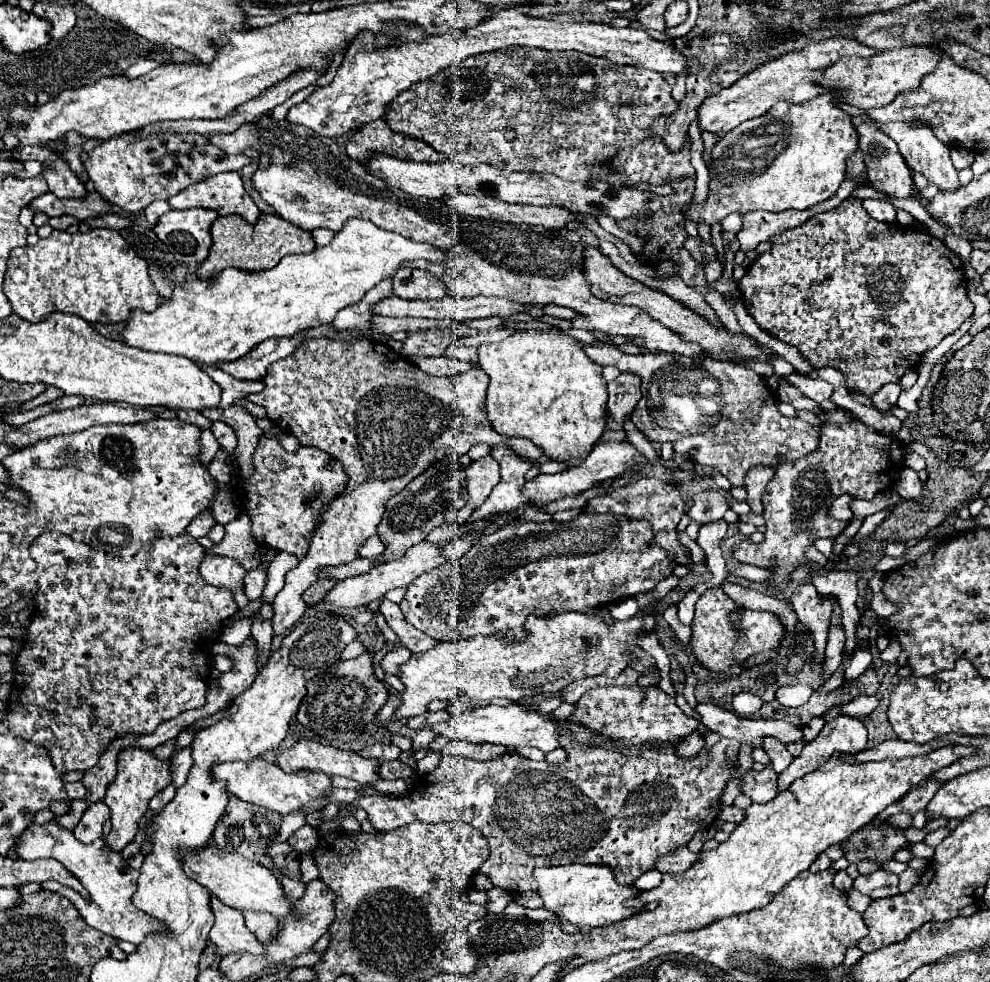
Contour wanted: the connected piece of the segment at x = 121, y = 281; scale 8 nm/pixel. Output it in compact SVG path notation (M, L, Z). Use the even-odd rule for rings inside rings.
M91 229L87 233L53 231L37 245L11 251L3 291L13 313L37 323L53 311L73 313L89 323L127 321L133 309L155 311L159 293L149 279L147 261L131 251L129 243L113 229Z

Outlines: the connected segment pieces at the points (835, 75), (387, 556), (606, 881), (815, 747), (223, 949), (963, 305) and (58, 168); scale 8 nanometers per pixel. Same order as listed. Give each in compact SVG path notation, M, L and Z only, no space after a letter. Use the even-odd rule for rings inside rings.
M899 47L899 49L889 49L873 59L861 59L861 57L851 57L851 59L841 59L839 63L833 63L827 67L819 83L827 89L845 89L841 95L841 101L861 107L861 109L873 109L873 107L885 107L895 99L897 93L911 91L915 89L925 75L929 75L941 59L939 51L933 51L931 47Z
M445 457L439 463L433 463L425 473L415 477L401 493L391 497L389 503L385 505L383 521L377 527L377 535L387 545L383 557L379 557L379 559L359 557L359 559L347 563L347 565L341 565L341 567L327 567L323 571L323 579L343 581L347 577L355 577L355 575L367 573L367 571L371 571L371 567L375 567L375 565L379 565L383 561L391 561L391 559L403 557L403 553L409 547L413 547L415 543L423 541L435 527L439 527L443 523L443 517L445 517L447 511L461 509L465 505L467 499L465 499L465 491L463 491L463 481L465 481L465 473L459 467L457 457Z
M571 863L561 867L535 867L533 879L539 885L537 895L541 897L543 907L571 925L605 927L617 923L619 919L627 919L635 913L625 905L625 901L633 899L639 891L631 885L617 885L609 867L581 865L581 863Z
M837 715L833 721L827 721L823 725L821 733L813 741L805 743L801 755L797 755L793 759L793 763L783 773L779 773L779 791L785 791L793 779L815 771L833 753L857 753L857 751L863 751L865 747L867 747L867 729L865 729L863 721L857 717L851 717L851 715Z
M211 897L211 909L215 913L215 925L209 939L217 945L217 955L225 957L229 953L253 953L265 955L265 947L255 939L255 935L245 927L245 917L241 911L219 903Z
M849 197L837 209L775 235L771 243L773 249L759 255L739 281L747 313L769 335L797 347L815 369L827 365L843 371L849 391L855 389L871 397L885 383L901 381L903 373L915 367L925 351L939 345L945 335L973 315L961 257L919 227L875 221L863 209L861 199Z
M25 147L23 151L15 149L13 151L15 159L37 159L41 161L47 171L43 171L47 183L49 183L49 191L55 193L57 197L83 197L87 191L83 187L83 183L77 179L77 175L71 171L65 153L63 155L55 155L55 151L47 151L47 147Z

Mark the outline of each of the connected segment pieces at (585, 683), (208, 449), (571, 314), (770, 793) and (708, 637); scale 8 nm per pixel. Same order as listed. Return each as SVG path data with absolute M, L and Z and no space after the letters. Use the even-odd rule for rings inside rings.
M595 677L575 681L575 683L571 683L563 689L563 699L569 701L569 703L577 703L577 699L581 699L591 689L595 689Z
M202 429L201 455L199 455L201 463L209 465L209 461L211 461L213 455L217 453L217 449L219 449L219 443L217 443L217 439L215 439L215 435L213 435L212 431L210 429Z
M547 305L547 307L541 307L545 315L549 317L555 317L555 319L575 319L575 311L567 309L567 307L559 307L559 305Z
M771 764L767 765L761 773L749 771L743 777L743 793L753 799L753 803L767 803L777 795L777 773Z
M711 587L699 597L695 605L695 619L691 623L691 631L693 631L689 641L691 653L707 671L713 673L723 673L733 667L743 667L749 657L755 657L763 651L777 651L781 641L785 639L785 627L779 615L769 611L735 609L733 599L727 597L721 587ZM733 613L739 615L737 623L729 621Z

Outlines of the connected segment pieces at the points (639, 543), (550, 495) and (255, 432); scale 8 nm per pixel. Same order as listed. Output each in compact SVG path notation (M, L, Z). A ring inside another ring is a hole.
M581 513L567 523L519 521L507 525L503 533L503 537L497 535L487 541L481 539L459 561L447 561L445 565L419 575L407 587L407 593L399 605L405 619L415 629L437 641L457 641L473 635L491 637L499 633L511 641L519 641L527 637L523 623L529 615L547 617L559 611L589 613L595 607L609 607L619 599L653 589L661 579L669 577L677 565L675 559L653 541L653 531L647 521L631 521L611 513Z
M611 441L611 443L599 443L593 447L593 451L587 455L587 461L583 465L577 465L577 467L569 467L561 473L555 473L555 475L537 475L533 479L529 479L521 493L529 499L529 503L537 509L543 509L545 505L549 505L551 501L557 501L557 499L565 499L565 497L575 497L587 489L593 489L595 485L607 481L607 479L613 479L621 473L625 473L627 469L631 469L633 465L637 463L647 463L647 459L627 441Z
M231 405L227 409L215 407L211 411L203 411L203 415L209 417L211 421L219 419L225 421L229 427L233 427L233 431L237 433L235 469L239 471L239 479L247 479L247 475L251 475L251 471L255 469L251 467L251 455L255 453L255 443L259 443L259 435L263 435L251 413L243 405Z

